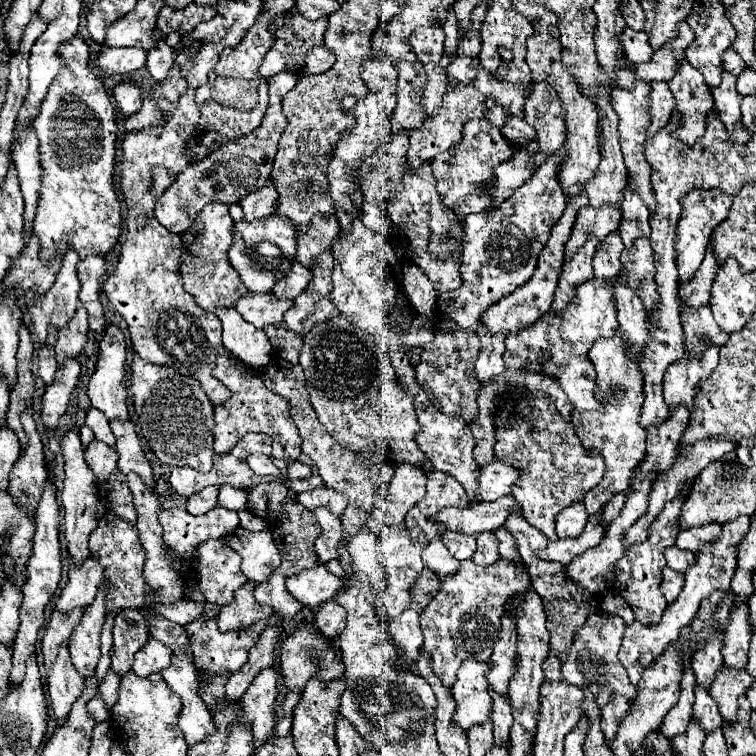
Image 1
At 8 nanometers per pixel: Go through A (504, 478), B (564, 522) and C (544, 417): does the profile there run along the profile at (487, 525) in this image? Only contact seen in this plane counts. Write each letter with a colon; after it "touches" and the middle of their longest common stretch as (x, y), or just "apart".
A: touches (493, 500)
B: apart
C: touches (514, 502)

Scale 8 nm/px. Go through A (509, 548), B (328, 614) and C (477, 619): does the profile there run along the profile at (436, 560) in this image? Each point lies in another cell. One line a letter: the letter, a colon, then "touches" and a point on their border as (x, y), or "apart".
A: apart
B: apart
C: touches (452, 573)

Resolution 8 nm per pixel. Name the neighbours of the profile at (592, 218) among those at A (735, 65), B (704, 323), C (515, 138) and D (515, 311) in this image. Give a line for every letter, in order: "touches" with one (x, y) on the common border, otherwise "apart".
A: apart
B: apart
C: apart
D: touches (572, 229)

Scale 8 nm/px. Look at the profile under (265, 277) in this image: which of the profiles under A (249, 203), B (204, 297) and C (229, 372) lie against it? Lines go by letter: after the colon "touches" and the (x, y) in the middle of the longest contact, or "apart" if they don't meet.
A: touches (258, 219)
B: touches (230, 262)
C: apart

